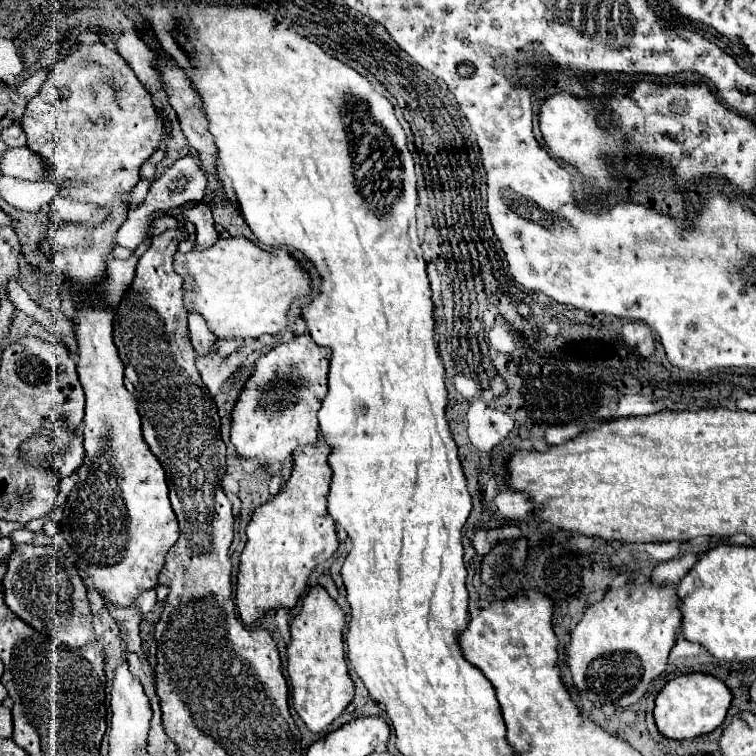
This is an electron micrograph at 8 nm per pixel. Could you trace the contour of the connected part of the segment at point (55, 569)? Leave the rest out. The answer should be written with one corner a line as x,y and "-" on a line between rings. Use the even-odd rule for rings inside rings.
14,545
6,575
2,579
4,603
32,629
56,637
68,647
86,647
96,643
92,629
92,611
86,587
66,555
50,545

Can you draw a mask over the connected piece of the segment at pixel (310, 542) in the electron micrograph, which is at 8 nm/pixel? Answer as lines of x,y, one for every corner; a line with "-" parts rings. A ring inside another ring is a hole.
320,441
294,451
290,479
276,497
256,509
248,523
248,541
240,555
240,573
236,583
236,607
246,625
256,623
272,609
284,607
292,611
304,593
314,567
330,559
338,549
334,519
326,509
332,475
328,469
328,453
330,447

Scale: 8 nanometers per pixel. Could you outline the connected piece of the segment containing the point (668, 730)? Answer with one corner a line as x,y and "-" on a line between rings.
704,673
680,675
676,679
670,679
658,693
654,707
654,723
660,735
664,735
666,739
676,739
676,741
694,739
712,733
718,725
724,723
726,713
730,709
730,701
732,695
720,679

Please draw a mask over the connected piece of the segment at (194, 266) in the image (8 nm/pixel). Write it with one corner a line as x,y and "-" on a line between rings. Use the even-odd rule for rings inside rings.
228,237
218,239
212,247
202,251
190,251
186,255
176,253
174,255
174,271
184,279
184,301
188,311
198,311
210,331
218,339
256,339
260,335
274,335
282,331
288,325
288,309
290,305
310,295
310,279
308,273
300,269
300,265
290,257
286,249
272,249
266,251
246,237

